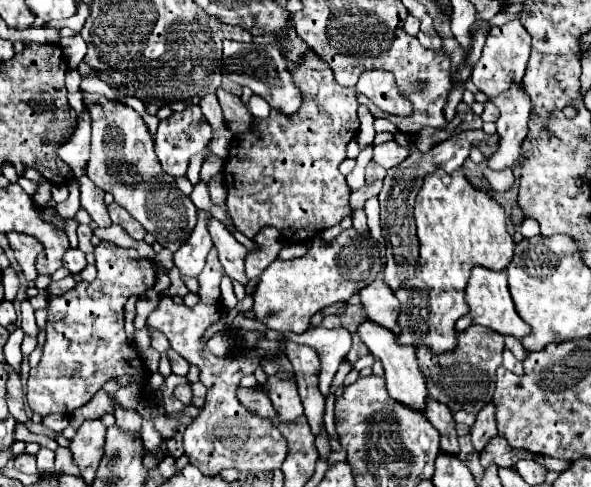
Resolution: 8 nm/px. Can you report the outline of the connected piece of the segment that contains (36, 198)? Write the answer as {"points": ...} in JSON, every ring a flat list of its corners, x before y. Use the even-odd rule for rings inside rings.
{"points":[[46,179,38,183,38,191,32,196,35,205,41,208,48,207,48,203,52,199,49,185,51,185,51,183]]}

